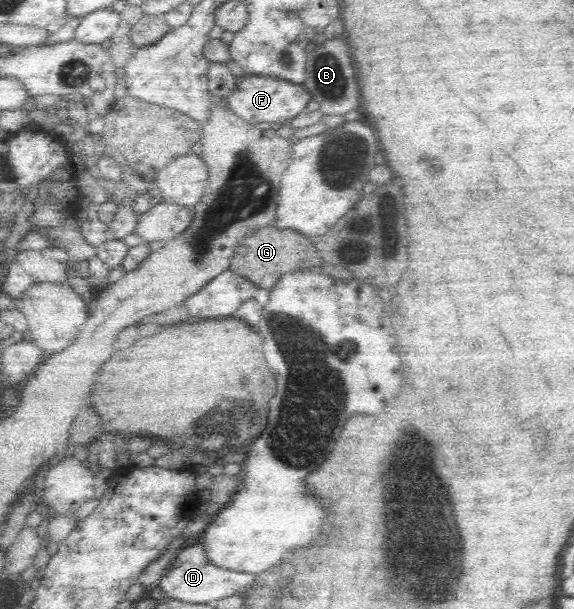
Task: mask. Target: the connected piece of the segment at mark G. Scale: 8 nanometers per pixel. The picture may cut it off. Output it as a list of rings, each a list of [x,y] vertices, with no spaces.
[[[275,226],[264,227],[247,234],[237,245],[230,263],[230,270],[246,277],[255,286],[271,291],[284,273],[299,269],[317,269],[321,259],[311,239],[293,229],[277,229]]]

